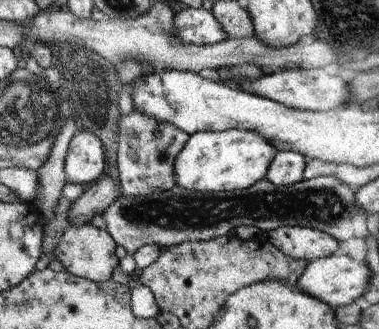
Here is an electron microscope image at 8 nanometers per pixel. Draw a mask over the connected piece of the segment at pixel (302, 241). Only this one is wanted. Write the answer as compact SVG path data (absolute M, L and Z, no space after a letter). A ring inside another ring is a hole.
M281 226L263 236L285 255L306 262L334 255L338 241L329 234L305 226Z

